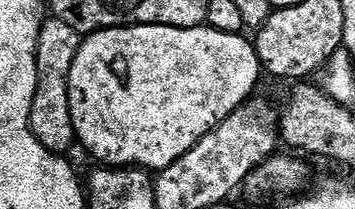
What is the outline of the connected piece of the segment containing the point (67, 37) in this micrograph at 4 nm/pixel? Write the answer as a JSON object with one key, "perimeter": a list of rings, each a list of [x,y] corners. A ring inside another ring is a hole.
{"perimeter":[[[48,16],[41,27],[35,58],[37,59],[37,91],[31,108],[31,130],[33,135],[50,153],[70,154],[71,145],[76,144],[73,115],[69,111],[69,71],[81,44],[81,34],[73,31],[69,23]]]}

